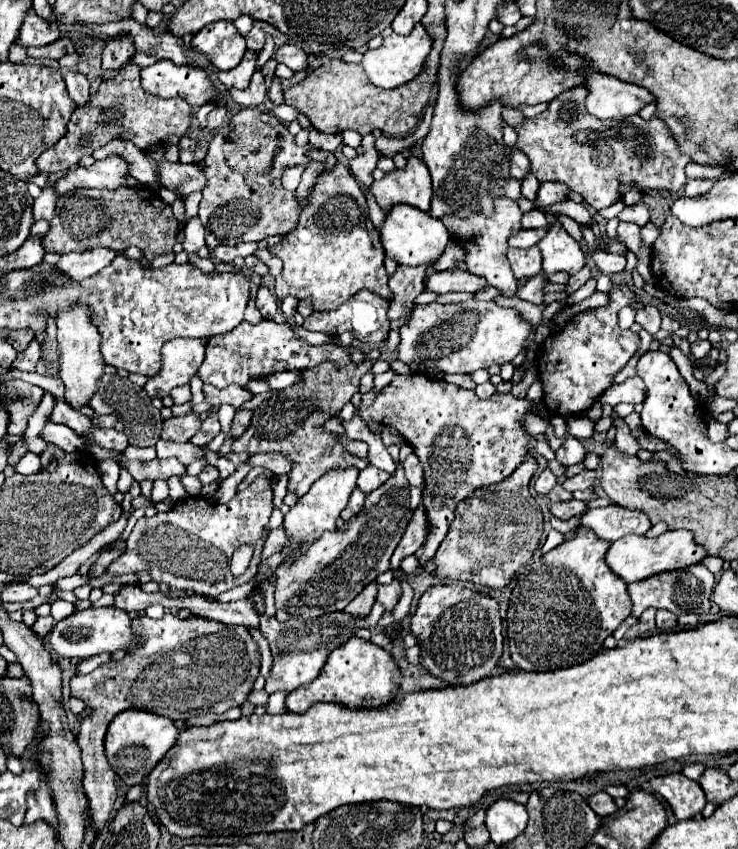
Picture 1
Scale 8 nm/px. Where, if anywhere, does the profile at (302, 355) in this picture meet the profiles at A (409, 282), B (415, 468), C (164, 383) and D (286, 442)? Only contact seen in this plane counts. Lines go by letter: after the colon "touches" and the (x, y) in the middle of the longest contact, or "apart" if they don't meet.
A: apart
B: apart
C: touches (204, 356)
D: touches (325, 361)

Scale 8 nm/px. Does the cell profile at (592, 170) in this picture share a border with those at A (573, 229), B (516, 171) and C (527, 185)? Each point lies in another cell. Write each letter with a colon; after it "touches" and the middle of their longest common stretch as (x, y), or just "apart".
A: apart
B: touches (525, 156)
C: touches (535, 177)

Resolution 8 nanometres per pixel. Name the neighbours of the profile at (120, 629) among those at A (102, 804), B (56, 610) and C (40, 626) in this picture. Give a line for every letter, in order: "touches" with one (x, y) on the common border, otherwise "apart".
A: touches (133, 629)
B: touches (65, 617)
C: touches (51, 629)

